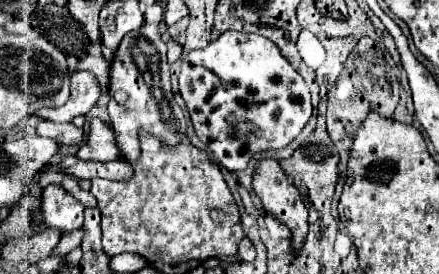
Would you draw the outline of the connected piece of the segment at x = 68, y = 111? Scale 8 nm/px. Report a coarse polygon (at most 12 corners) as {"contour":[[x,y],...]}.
{"contour":[[76,72],[70,98],[60,108],[40,108],[38,118],[70,122],[100,98],[90,72]]}

